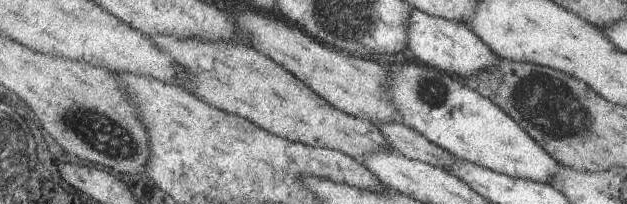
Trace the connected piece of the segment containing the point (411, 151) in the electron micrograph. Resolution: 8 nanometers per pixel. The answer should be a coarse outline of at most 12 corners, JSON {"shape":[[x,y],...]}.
{"shape":[[405,124],[386,131],[391,148],[446,170],[456,156]]}

